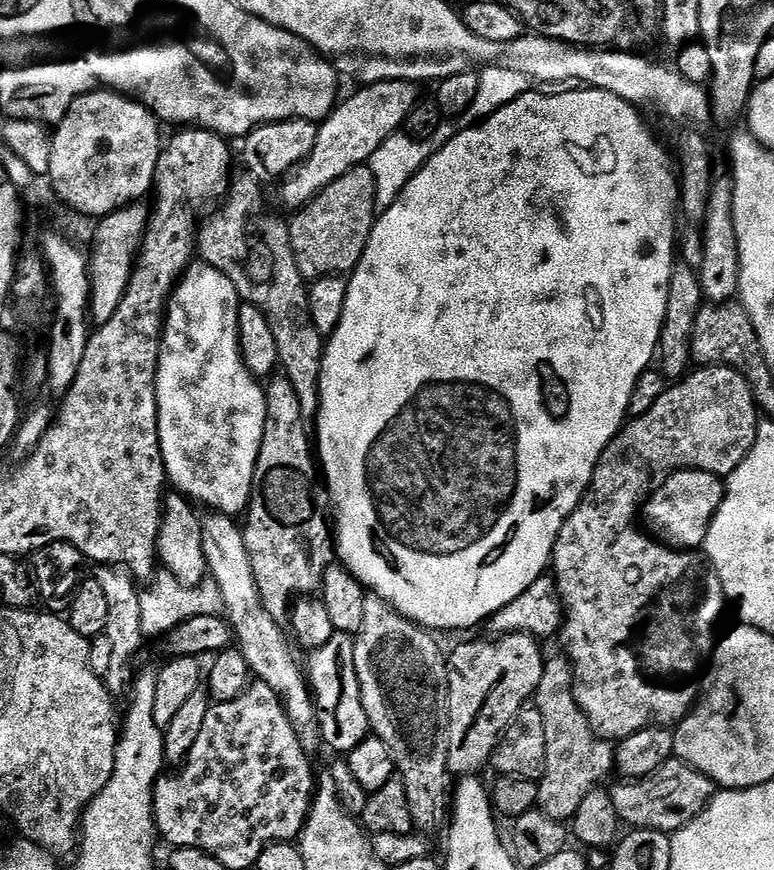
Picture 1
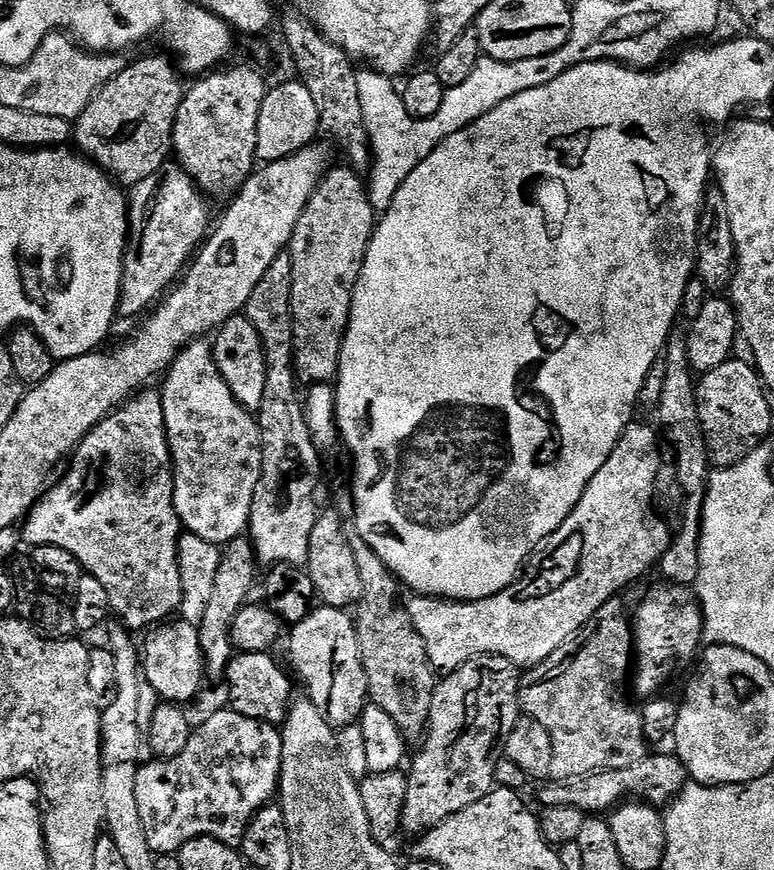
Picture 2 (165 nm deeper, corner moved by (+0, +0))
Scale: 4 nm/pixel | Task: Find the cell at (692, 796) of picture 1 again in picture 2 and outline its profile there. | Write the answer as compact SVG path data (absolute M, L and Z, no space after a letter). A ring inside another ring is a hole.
M649 754L642 758L642 762L634 762L634 766L609 772L596 772L582 780L545 783L541 787L545 788L540 792L540 800L544 808L574 806L586 814L608 814L629 798L635 798L637 801L653 806L668 804L683 790L684 783L689 783L689 780L690 777L683 762L674 754L668 754L668 756Z

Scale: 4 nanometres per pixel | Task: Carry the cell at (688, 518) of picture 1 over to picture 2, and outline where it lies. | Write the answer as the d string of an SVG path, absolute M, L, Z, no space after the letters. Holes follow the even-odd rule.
M637 422L629 423L628 427L618 438L618 442L614 446L614 450L606 458L606 462L602 462L602 470L598 470L598 474L594 474L594 478L590 478L590 482L586 486L586 490L582 494L582 498L578 502L578 506L574 506L572 513L566 518L566 522L562 522L562 526L548 537L539 549L532 553L527 561L526 567L516 577L513 584L506 590L502 590L498 594L494 594L490 598L482 598L481 600L445 600L435 596L413 595L412 601L406 604L408 612L412 615L412 625L418 630L418 634L422 638L424 648L428 651L428 660L431 662L433 669L439 670L441 673L447 674L463 666L467 660L473 660L475 656L501 656L516 665L520 670L532 670L535 664L540 664L543 660L548 660L579 628L584 628L593 623L596 617L599 616L604 605L609 600L619 597L620 591L627 584L635 582L639 576L647 574L651 568L654 568L660 561L661 556L671 544L673 533L668 532L668 524L664 520L659 520L656 517L656 512L652 509L652 499L656 496L656 479L660 476L660 448L658 443L658 432L655 427L652 428L648 424L636 424Z

